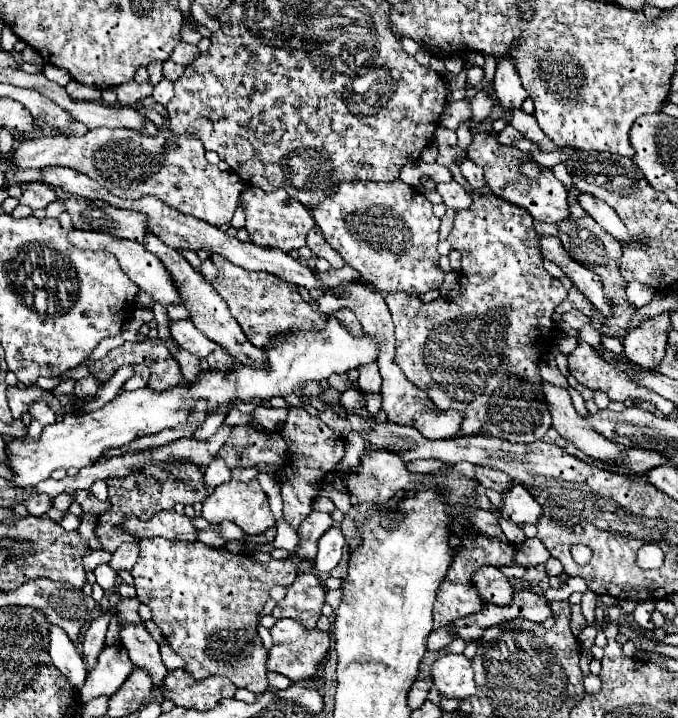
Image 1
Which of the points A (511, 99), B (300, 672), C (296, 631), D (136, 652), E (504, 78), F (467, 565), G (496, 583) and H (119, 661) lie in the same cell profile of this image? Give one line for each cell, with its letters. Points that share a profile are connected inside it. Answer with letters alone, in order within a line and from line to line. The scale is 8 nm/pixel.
A E
B C
D
F
G
H

